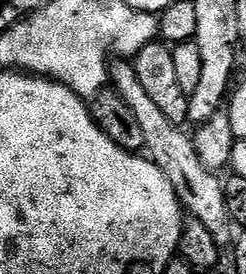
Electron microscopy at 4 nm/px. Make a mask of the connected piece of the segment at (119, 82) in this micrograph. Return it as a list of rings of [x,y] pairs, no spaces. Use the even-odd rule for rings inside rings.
[[[113,62],[108,68],[108,77],[111,90],[116,91],[118,97],[122,97],[122,101],[126,101],[126,105],[130,107],[130,113],[134,115],[142,129],[142,141],[147,158],[152,160],[152,164],[162,176],[163,182],[169,183],[172,187],[173,196],[178,200],[181,208],[191,218],[202,221],[202,225],[206,225],[206,229],[210,229],[210,233],[217,243],[227,244],[230,220],[221,176],[217,172],[208,171],[206,165],[202,165],[189,132],[184,132],[183,126],[167,120],[158,110],[158,105],[154,105],[154,101],[142,86],[142,81],[138,81],[138,73],[134,73],[131,62]]]

